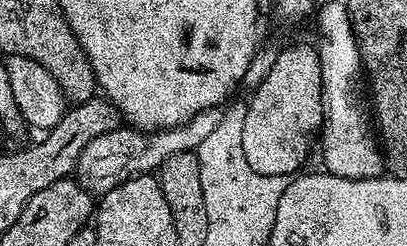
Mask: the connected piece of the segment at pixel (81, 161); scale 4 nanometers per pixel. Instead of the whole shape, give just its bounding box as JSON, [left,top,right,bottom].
[74,108,221,198]

